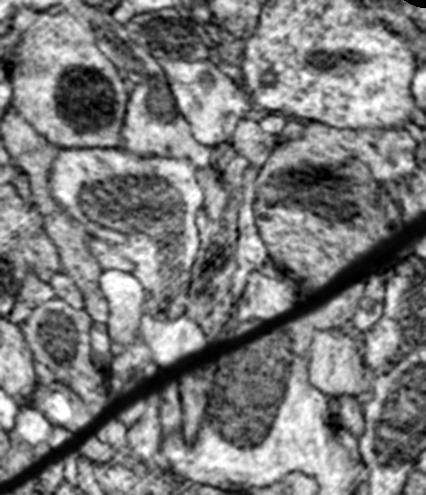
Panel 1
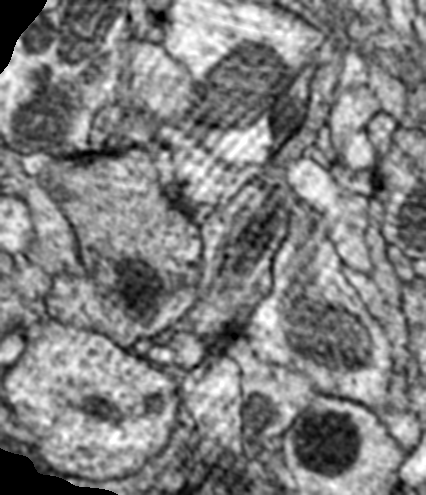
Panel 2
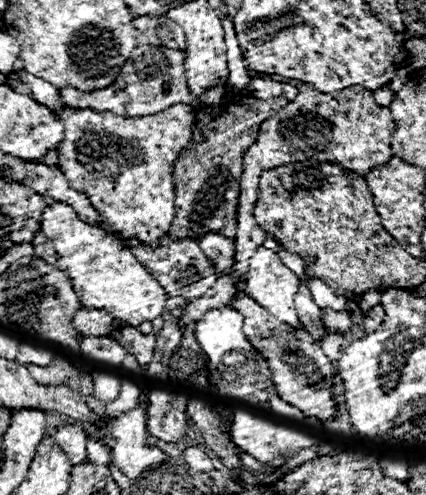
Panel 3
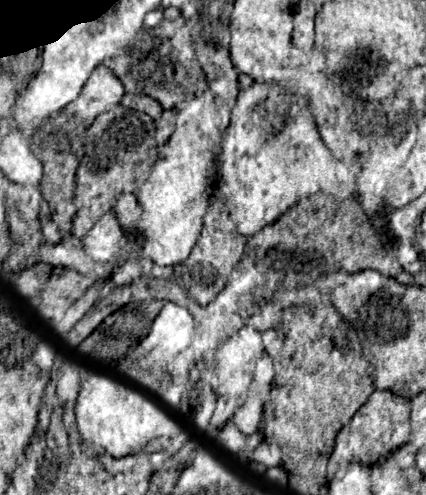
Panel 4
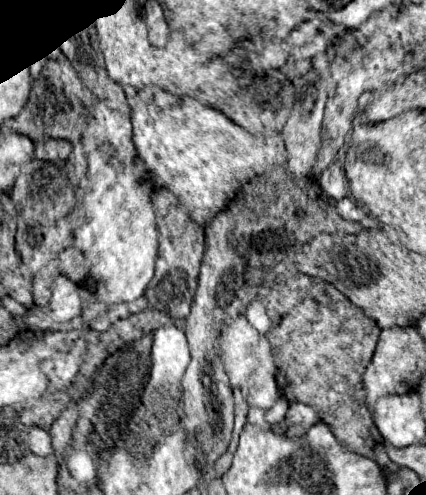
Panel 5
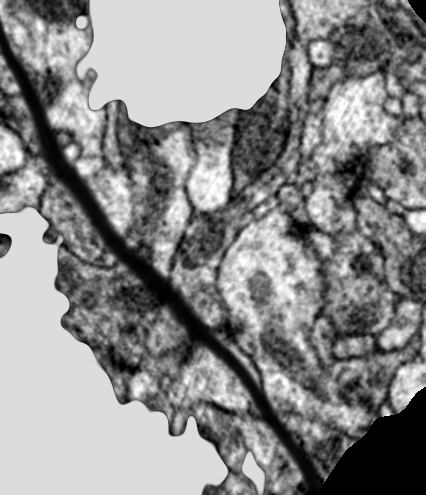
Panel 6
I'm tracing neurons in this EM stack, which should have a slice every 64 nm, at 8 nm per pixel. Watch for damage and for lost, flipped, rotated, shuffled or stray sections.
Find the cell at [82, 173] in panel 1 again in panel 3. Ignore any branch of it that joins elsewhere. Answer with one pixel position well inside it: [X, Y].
[129, 170]

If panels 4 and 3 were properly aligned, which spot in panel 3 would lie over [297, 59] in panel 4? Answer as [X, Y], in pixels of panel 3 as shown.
[57, 105]

